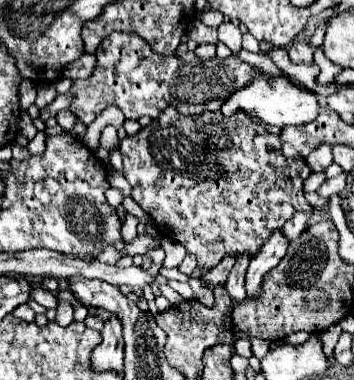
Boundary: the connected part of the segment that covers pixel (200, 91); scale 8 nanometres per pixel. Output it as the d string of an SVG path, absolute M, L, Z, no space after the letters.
M114 32L104 38L96 50L96 58L94 74L86 80L72 82L74 102L70 104L70 112L84 124L90 124L110 104L120 106L130 120L138 120L140 116L158 118L166 106L174 106L182 114L212 112L218 110L234 90L246 86L254 74L252 66L242 62L238 56L226 60L200 60L194 54L186 60L176 54L162 56L156 54L140 36L128 32Z

